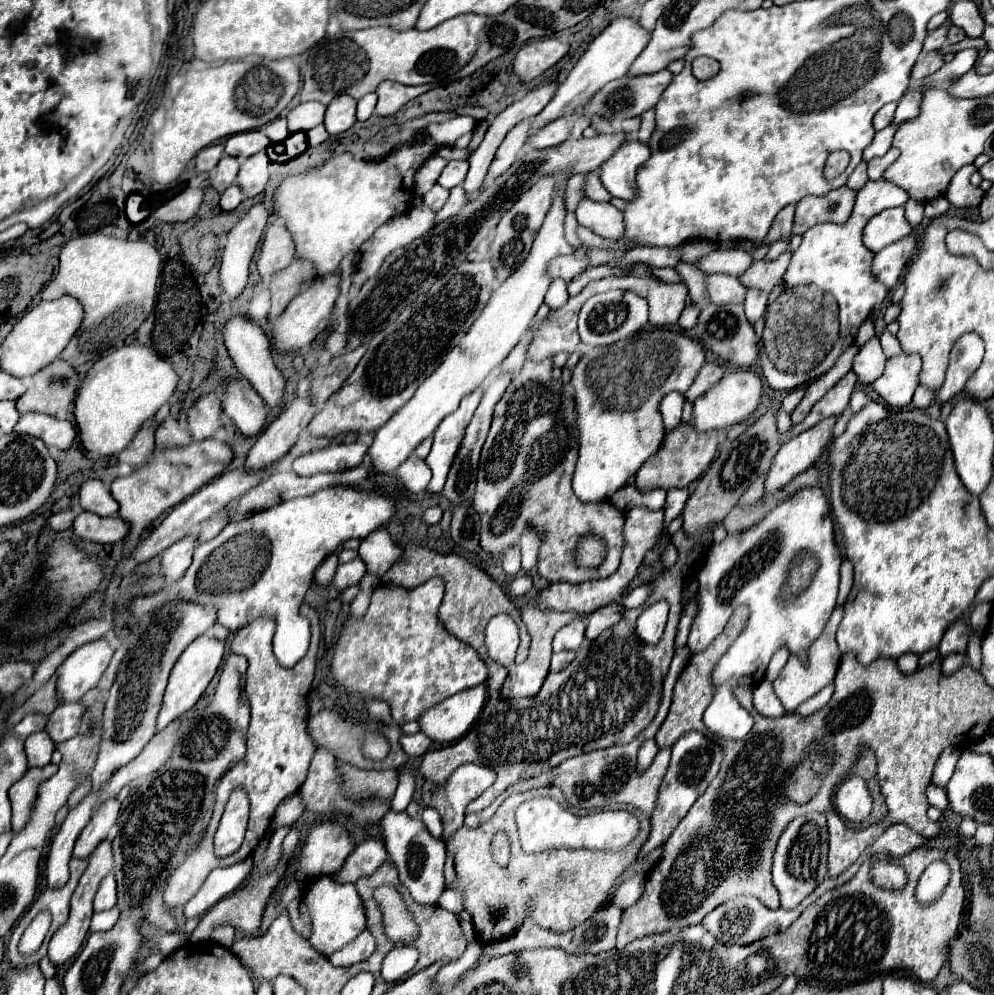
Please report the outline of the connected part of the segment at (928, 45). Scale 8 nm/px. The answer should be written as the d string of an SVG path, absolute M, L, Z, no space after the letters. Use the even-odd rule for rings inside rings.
M942 25L936 31L928 33L928 37L924 39L924 49L922 51L928 53L928 51L938 51L940 47L944 47L946 45L946 33L948 33L946 25Z

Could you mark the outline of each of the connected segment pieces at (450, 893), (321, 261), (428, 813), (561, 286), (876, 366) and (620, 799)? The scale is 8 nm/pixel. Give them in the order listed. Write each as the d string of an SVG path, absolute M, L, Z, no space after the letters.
M446 889L446 891L440 895L438 905L440 905L442 909L452 911L452 913L458 913L458 911L464 909L464 907L462 907L462 895L460 895L456 889Z
M460 115L446 123L426 127L426 133L432 139L430 143L402 145L380 163L354 159L352 155L338 155L338 159L330 159L330 163L310 171L310 175L284 179L274 195L274 205L276 213L294 235L296 255L312 261L318 275L336 271L346 253L356 251L382 223L410 207L414 195L414 173L420 163L434 155L436 147L454 145L454 141L470 133L474 125L474 117Z
M424 807L422 821L433 837L440 837L442 835L442 821L440 821L440 815L438 815L436 809Z
M558 281L558 283L552 283L548 293L546 293L546 305L556 311L558 307L564 307L568 301L568 291L566 291L566 283Z
M872 337L870 341L866 341L858 355L854 357L854 363L852 363L852 371L858 375L858 379L862 383L872 383L874 379L878 379L878 375L882 375L884 371L884 363L886 363L886 355L882 353L882 347L880 347L880 341L878 337Z
M614 745L610 749L600 749L600 751L592 751L592 753L572 757L572 759L560 763L556 769L540 775L540 777L534 777L528 781L518 781L518 783L510 785L502 795L496 797L496 801L490 807L486 807L480 813L466 815L464 825L466 827L478 827L478 825L486 823L494 815L494 811L500 807L500 803L506 797L510 797L512 793L522 793L522 791L552 787L552 785L562 789L566 801L578 809L594 809L594 807L608 807L614 803L626 803L626 805L634 805L636 809L644 811L650 817L654 803L656 803L656 795L658 795L658 783L662 781L662 775L666 773L670 757L666 753L664 753L664 757L660 757L662 753L658 753L654 763L646 771L638 771L636 753L638 751L626 751L626 745Z

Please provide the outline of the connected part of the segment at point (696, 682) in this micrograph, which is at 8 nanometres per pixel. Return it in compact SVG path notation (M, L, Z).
M738 607L724 633L718 635L718 641L712 641L712 645L698 653L698 655L692 655L688 665L684 667L682 675L678 677L676 681L676 687L674 687L674 695L672 695L672 705L670 705L670 711L668 711L668 717L664 719L664 725L660 727L660 735L676 735L676 733L688 733L688 731L698 731L698 733L708 733L704 723L702 723L702 713L704 709L710 705L712 697L714 697L714 681L712 681L712 671L716 667L716 663L720 661L720 657L726 653L726 649L730 647L730 643L738 637L738 631L740 631L740 625L746 623L746 613L742 613L742 609Z

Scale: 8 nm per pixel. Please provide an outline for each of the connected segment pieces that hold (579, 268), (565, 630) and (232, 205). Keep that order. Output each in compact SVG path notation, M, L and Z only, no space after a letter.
M578 247L574 253L564 255L564 257L556 257L548 263L548 277L554 279L564 279L566 283L570 283L574 277L578 277L582 271L586 271L590 267L588 261L588 249L586 247Z
M574 619L568 625L564 625L556 637L554 637L554 651L578 651L582 643L586 641L586 621Z
M230 185L224 193L222 193L222 199L220 199L220 207L224 213L228 211L234 211L240 203L244 201L244 193L238 185Z

